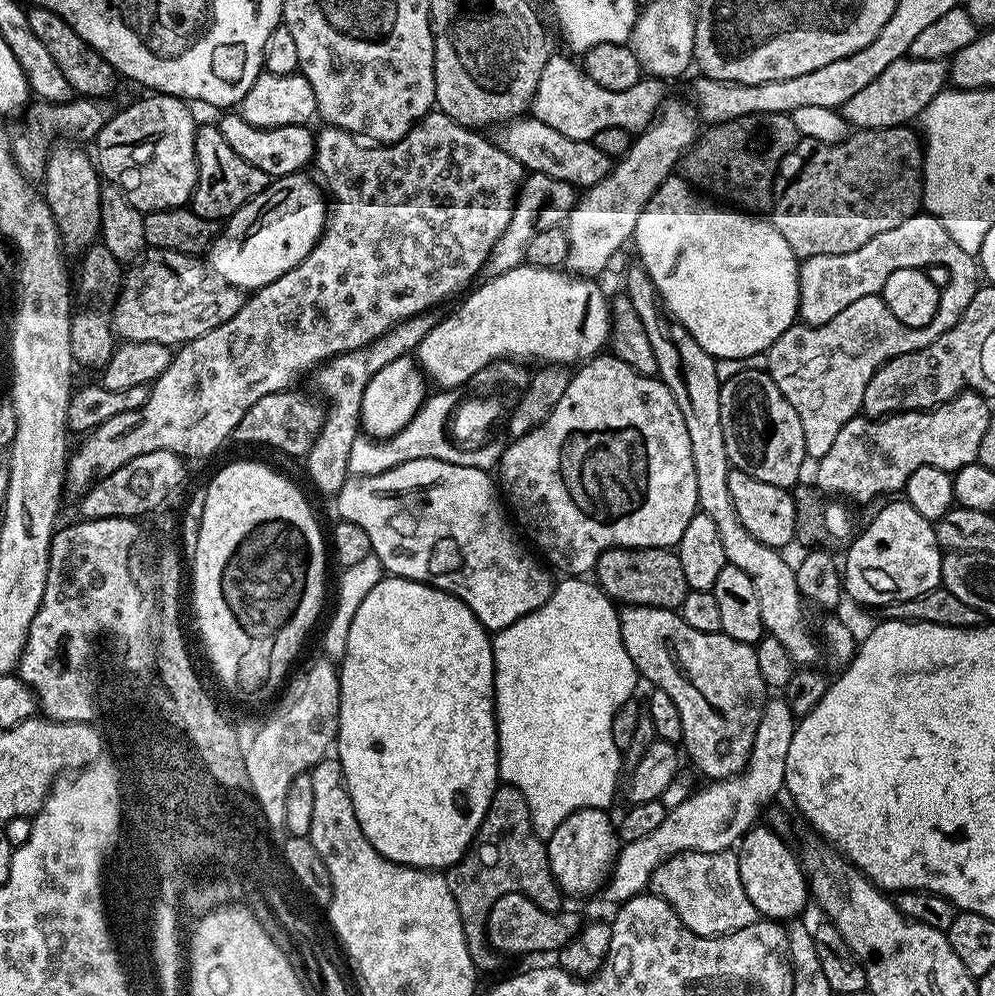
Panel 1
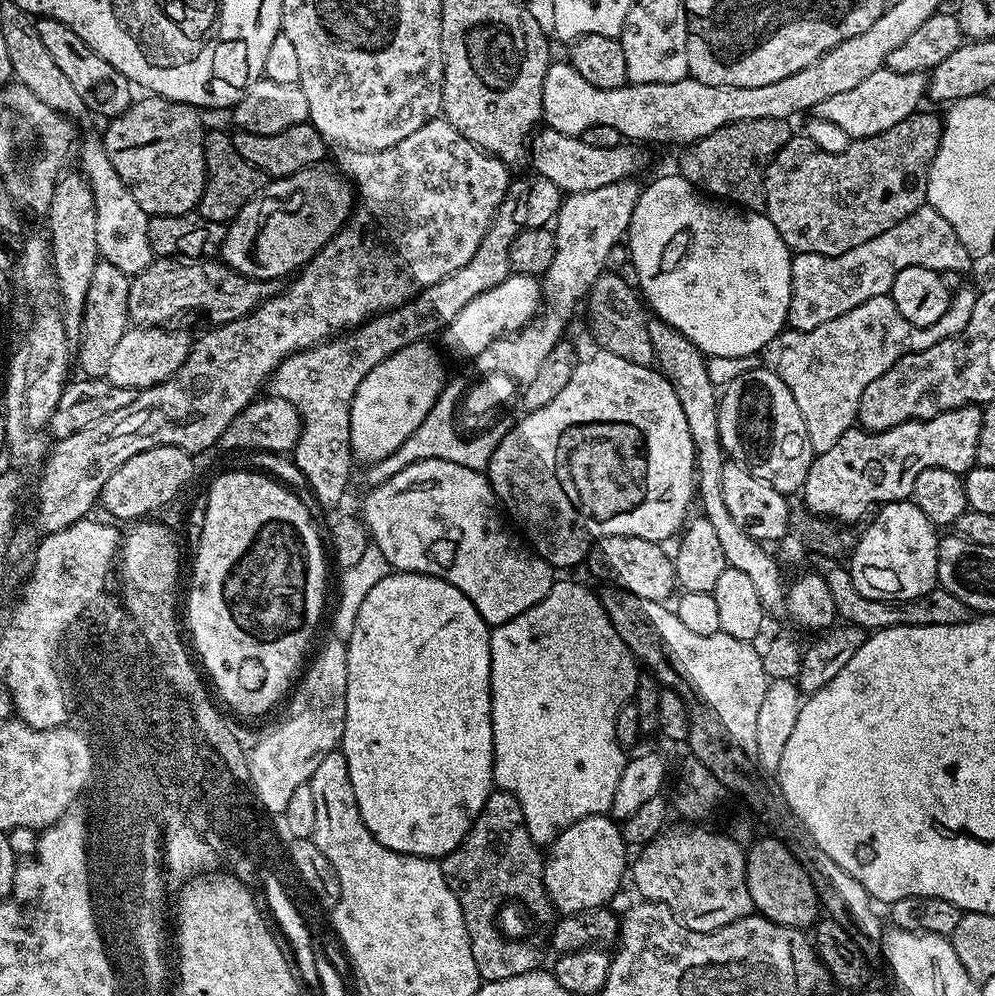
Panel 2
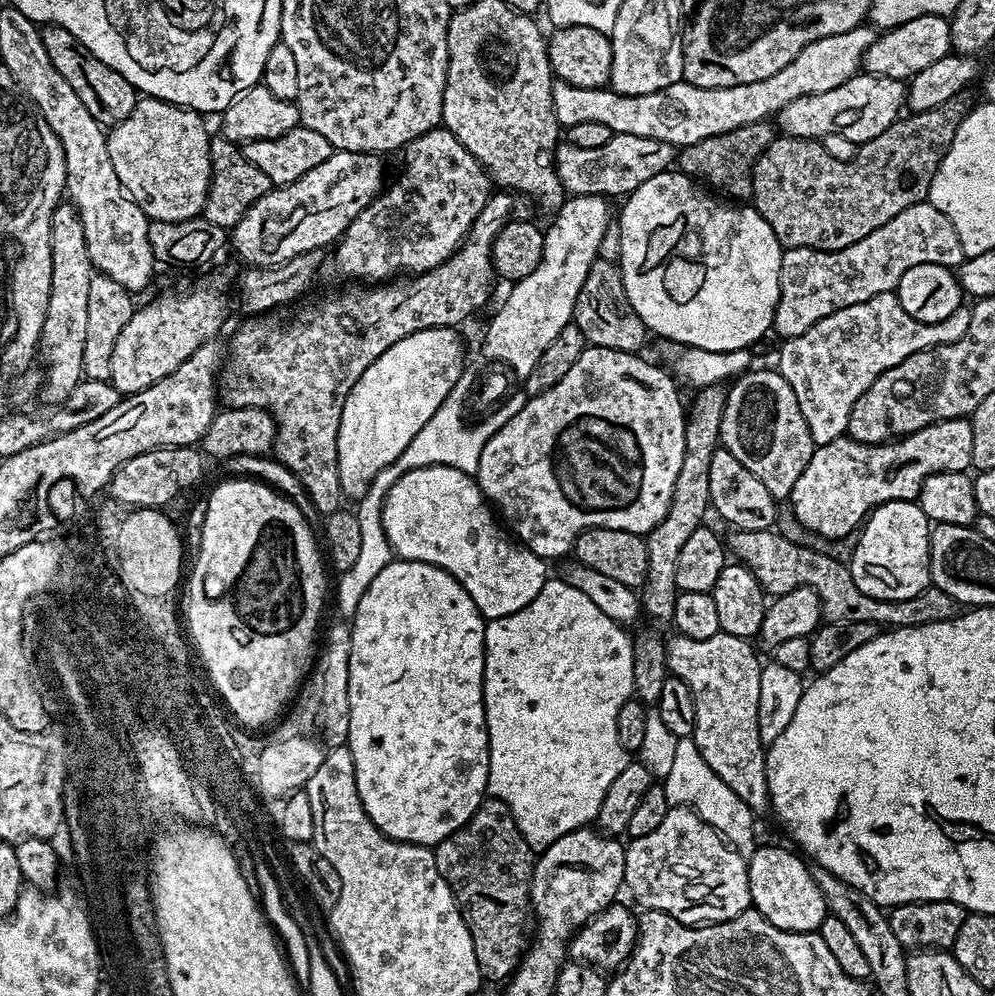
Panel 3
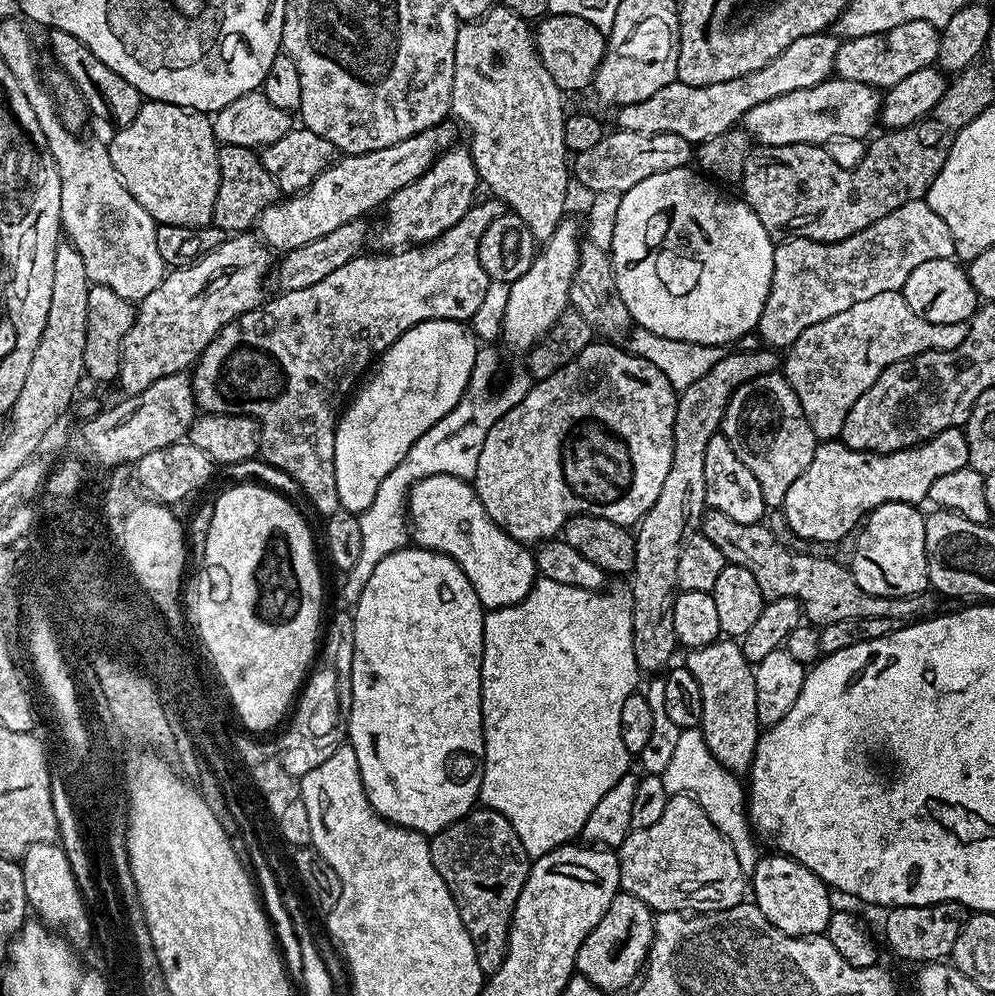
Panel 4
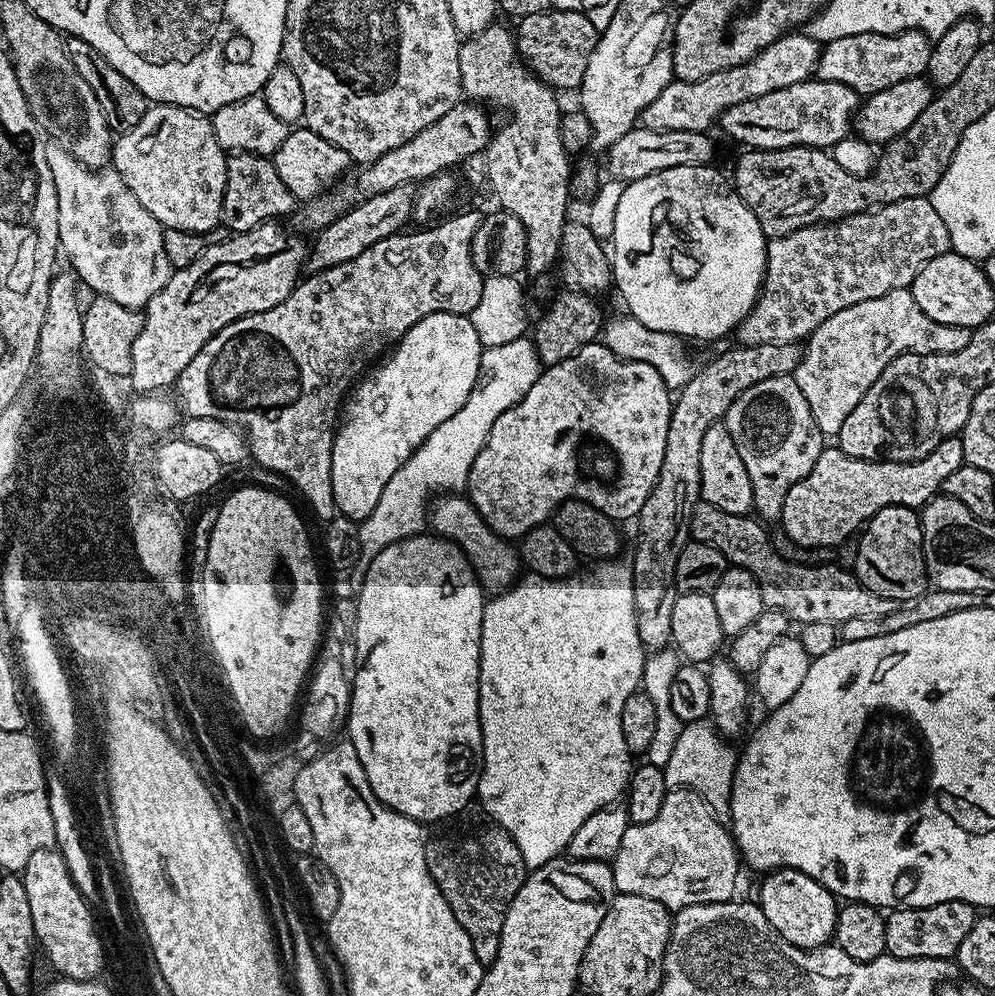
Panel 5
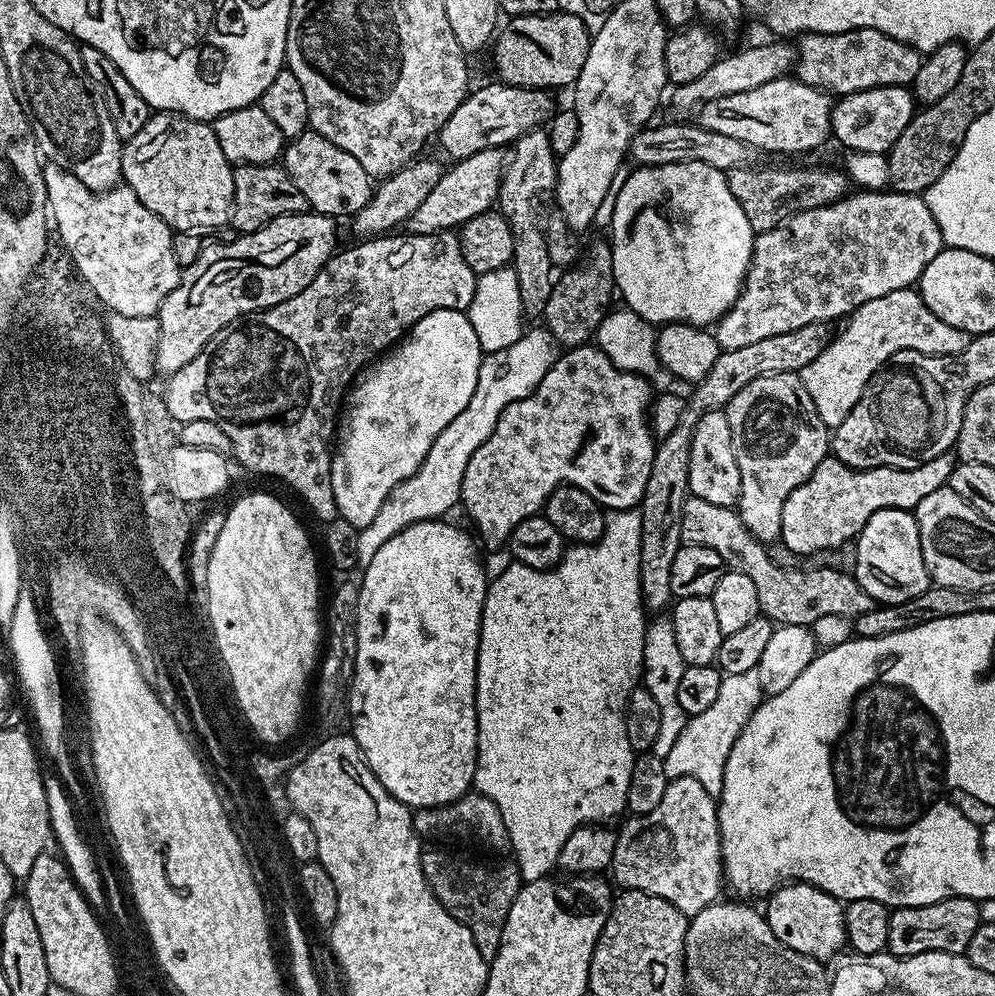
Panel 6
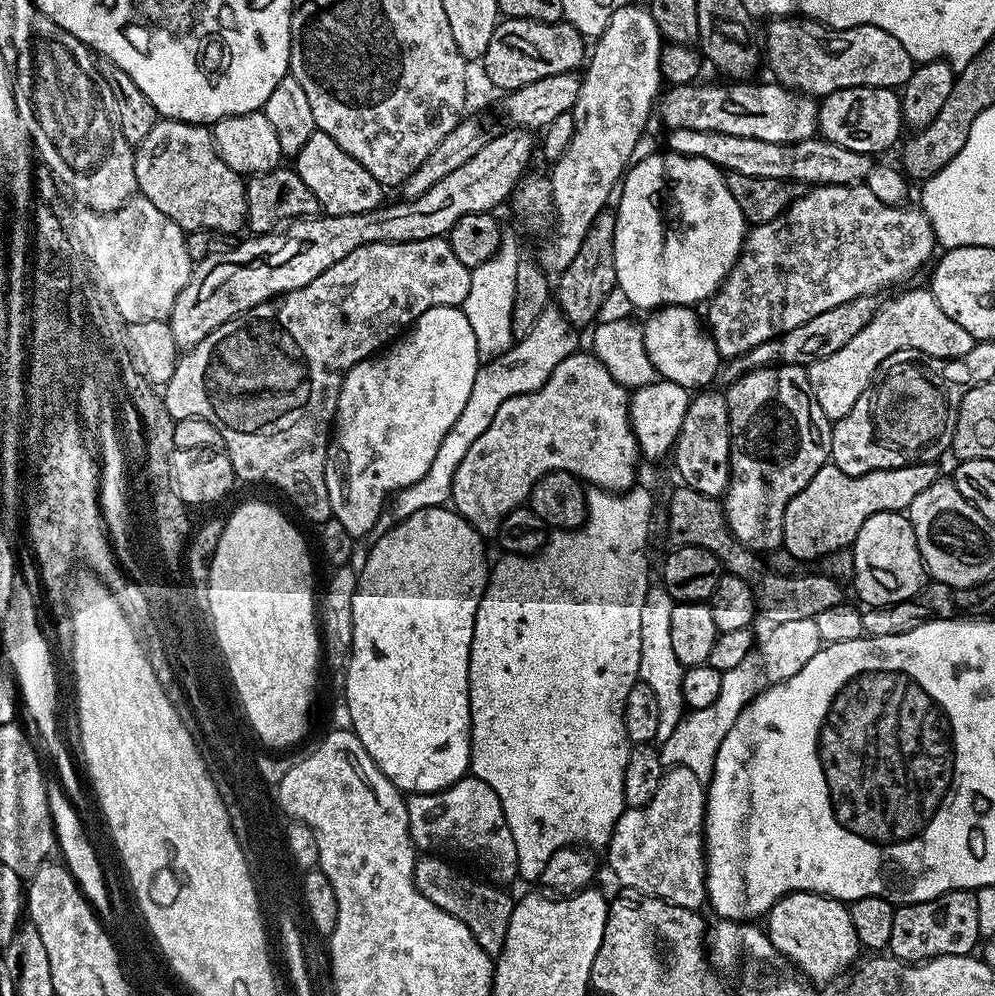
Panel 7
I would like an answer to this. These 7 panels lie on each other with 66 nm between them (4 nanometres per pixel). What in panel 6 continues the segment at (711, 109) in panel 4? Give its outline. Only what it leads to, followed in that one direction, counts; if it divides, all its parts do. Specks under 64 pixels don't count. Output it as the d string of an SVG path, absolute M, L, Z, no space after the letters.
M776 42L780 44L756 44L753 48L744 48L741 52L732 52L721 55L720 59L702 74L702 78L694 78L694 82L677 84L671 89L672 108L676 112L695 113L700 105L710 102L714 98L722 98L726 94L739 94L742 90L754 90L754 86L763 86L766 82L778 79L779 76L791 73L796 62L796 48L788 45L788 42Z

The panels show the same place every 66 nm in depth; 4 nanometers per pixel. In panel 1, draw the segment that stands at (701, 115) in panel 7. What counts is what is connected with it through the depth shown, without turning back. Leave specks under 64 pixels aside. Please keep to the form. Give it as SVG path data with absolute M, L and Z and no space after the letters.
M905 58L890 62L870 86L858 90L842 106L842 115L853 129L862 128L899 128L913 123L926 106L940 92L945 91L950 80L950 68L942 60L913 60Z

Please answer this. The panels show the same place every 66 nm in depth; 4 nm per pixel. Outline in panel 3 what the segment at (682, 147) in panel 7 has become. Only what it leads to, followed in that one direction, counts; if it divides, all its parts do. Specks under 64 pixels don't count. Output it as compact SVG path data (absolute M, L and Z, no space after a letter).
M621 132L612 135L610 142L606 142L606 146L593 146L590 150L582 150L582 146L560 142L554 149L556 173L562 182L565 193L572 196L596 195L605 198L613 198L612 196L627 197L629 192L634 191L638 186L642 186L642 182L654 178L659 172L669 171L677 156L677 149L673 145L660 142L658 138L638 138L634 134L622 134Z

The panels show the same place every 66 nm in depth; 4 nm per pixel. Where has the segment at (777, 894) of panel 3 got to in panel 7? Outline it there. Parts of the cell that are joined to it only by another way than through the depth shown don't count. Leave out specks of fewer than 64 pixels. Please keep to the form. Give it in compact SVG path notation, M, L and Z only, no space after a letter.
M789 892L782 897L767 914L766 931L772 945L810 978L832 976L847 964L855 965L862 952L847 907L813 892Z

